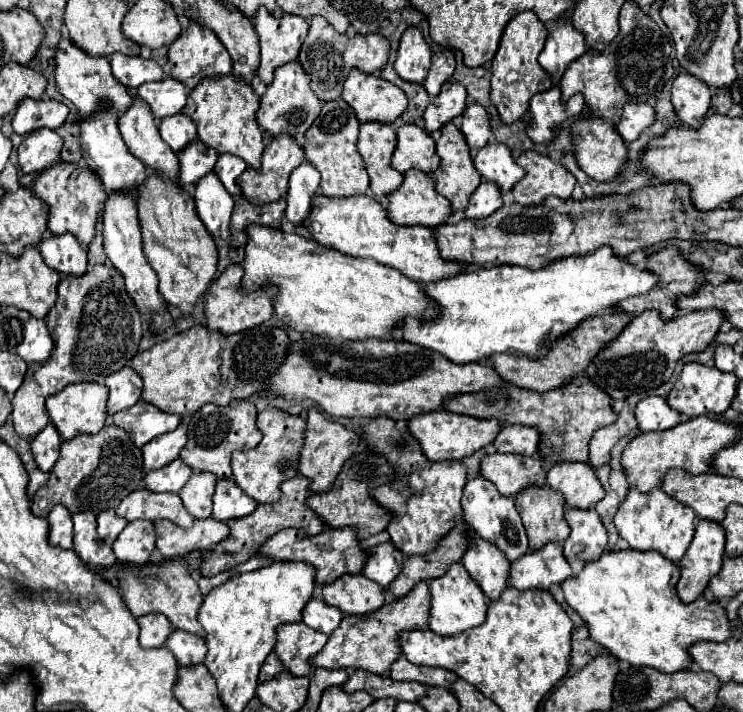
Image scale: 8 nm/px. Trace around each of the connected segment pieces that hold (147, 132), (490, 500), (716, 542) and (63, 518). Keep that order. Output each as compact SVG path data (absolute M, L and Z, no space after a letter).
M132 95L132 105L120 117L118 129L128 151L136 159L140 159L148 169L160 173L162 177L178 181L178 157L162 141L148 103Z
M474 477L466 483L462 493L462 507L464 507L464 521L480 533L480 537L500 545L508 561L514 561L514 557L520 557L528 551L528 537L524 531L524 525L520 521L520 515L514 507L514 499L504 497L498 493L498 489L484 477Z
M700 519L694 539L682 557L676 593L684 603L696 601L708 581L720 573L724 559L724 529L716 521Z
M56 505L50 515L50 543L62 549L72 549L72 515L64 505Z

